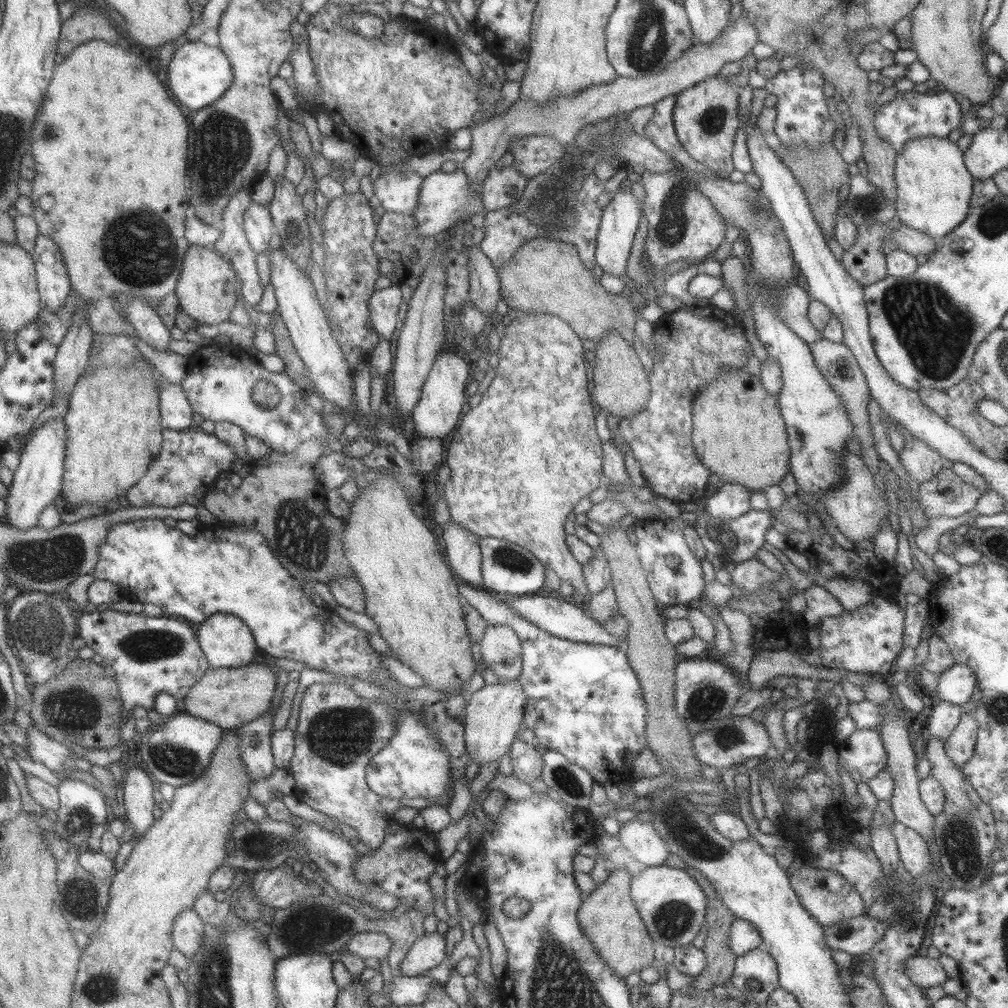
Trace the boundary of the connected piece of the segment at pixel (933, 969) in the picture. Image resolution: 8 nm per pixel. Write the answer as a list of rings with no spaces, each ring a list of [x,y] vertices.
[[[927,955],[909,957],[900,965],[908,980],[921,989],[939,986],[948,979],[939,961],[936,958],[929,958]]]

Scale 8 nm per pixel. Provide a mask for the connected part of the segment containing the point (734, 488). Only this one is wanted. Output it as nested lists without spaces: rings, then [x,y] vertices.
[[[723,483],[706,498],[704,510],[714,523],[738,518],[750,509],[750,494],[750,490],[740,484]]]

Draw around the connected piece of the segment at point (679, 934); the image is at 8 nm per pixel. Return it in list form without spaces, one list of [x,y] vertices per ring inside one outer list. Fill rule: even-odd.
[[[663,865],[646,867],[630,878],[629,894],[652,942],[663,948],[688,945],[706,921],[706,894],[690,871]]]

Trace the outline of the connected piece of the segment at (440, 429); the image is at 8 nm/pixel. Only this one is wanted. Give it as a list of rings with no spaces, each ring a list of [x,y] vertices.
[[[439,352],[433,361],[429,374],[421,388],[421,396],[411,409],[408,428],[425,438],[443,438],[449,434],[463,415],[468,399],[465,394],[467,376],[471,371],[471,363],[459,353]]]

